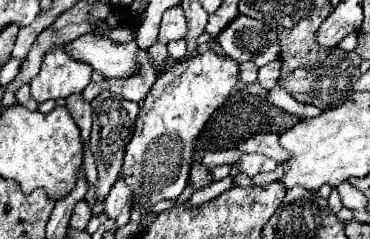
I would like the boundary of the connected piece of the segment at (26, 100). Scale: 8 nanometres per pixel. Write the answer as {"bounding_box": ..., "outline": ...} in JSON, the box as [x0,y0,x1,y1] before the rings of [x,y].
{"bounding_box":[17,85,39,109],"outline":[[[23,85],[19,91],[17,91],[17,103],[21,103],[23,107],[27,107],[27,109],[37,109],[39,105],[35,103],[35,99],[31,97],[31,93],[29,93],[29,85]]]}

